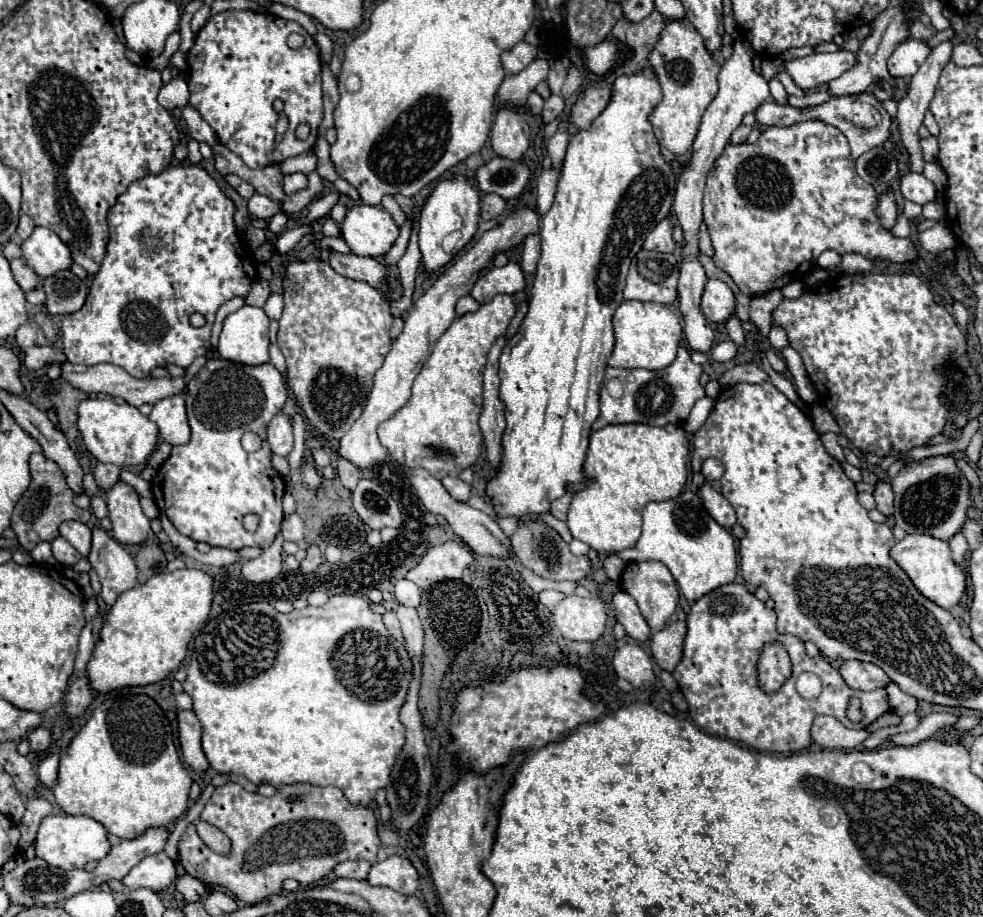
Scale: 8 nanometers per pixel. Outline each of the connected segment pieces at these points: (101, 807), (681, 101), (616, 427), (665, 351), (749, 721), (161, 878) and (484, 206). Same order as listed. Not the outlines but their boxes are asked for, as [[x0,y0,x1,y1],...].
[[53,694,191,840],[649,20,721,156],[567,424,689,552],[607,300,683,370],[673,584,889,752],[121,852,175,892],[481,194,505,220]]

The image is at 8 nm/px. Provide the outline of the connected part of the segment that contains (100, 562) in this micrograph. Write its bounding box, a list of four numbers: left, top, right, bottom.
[87,530,137,606]

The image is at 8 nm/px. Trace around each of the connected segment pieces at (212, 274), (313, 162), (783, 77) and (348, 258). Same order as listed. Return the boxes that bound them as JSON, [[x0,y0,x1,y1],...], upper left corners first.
[[63,164,257,378],[281,152,317,174],[777,72,803,96],[329,250,387,294]]

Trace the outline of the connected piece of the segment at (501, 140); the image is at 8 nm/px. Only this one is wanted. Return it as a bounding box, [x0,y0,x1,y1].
[491,106,530,160]

